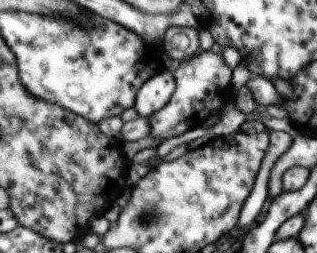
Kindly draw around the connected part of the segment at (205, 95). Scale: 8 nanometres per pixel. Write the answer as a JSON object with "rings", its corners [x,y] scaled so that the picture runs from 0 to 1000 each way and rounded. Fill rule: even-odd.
{"rings":[[[666,198],[621,209],[593,237],[580,237],[558,281],[549,289],[549,316],[558,320],[546,387],[498,447],[467,466],[476,494],[476,530],[470,542],[552,545],[574,534],[590,510],[609,510],[637,498],[653,462],[697,447],[703,407],[741,399],[741,360],[729,344],[729,273],[703,249],[697,209],[666,209]]]}

